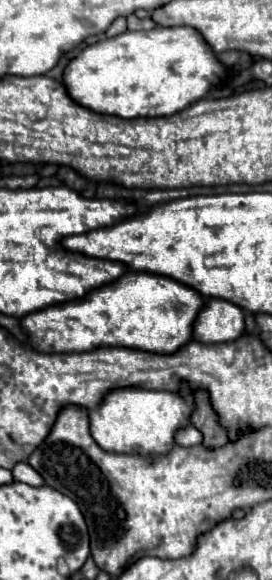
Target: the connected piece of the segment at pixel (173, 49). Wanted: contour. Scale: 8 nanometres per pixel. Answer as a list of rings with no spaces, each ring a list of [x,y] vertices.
[[[156,27],[152,31],[126,31],[112,39],[102,39],[88,45],[64,71],[64,85],[80,105],[96,113],[118,115],[122,119],[134,117],[164,117],[174,115],[194,101],[204,99],[210,91],[226,79],[228,67],[218,61],[212,47],[204,41],[202,33],[194,27]]]

